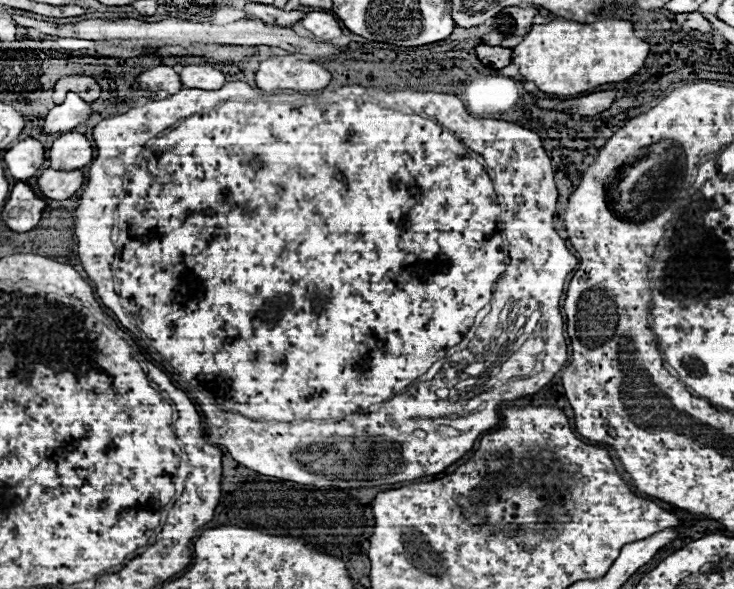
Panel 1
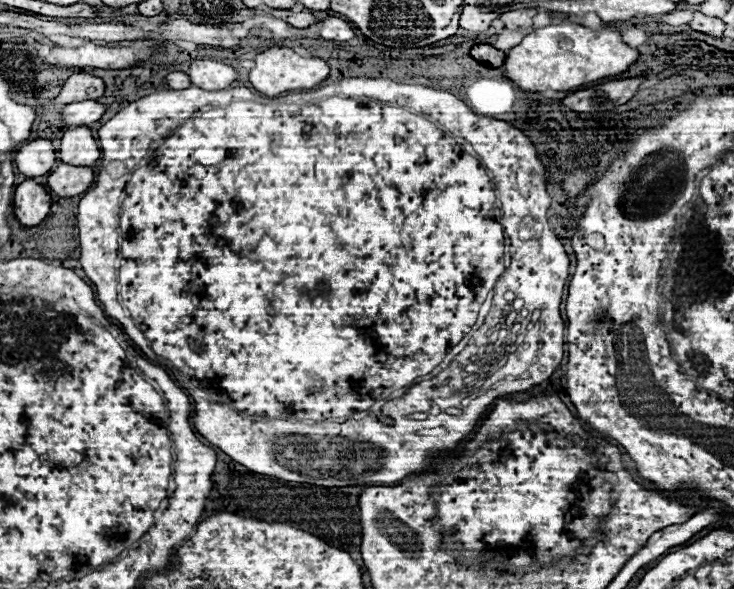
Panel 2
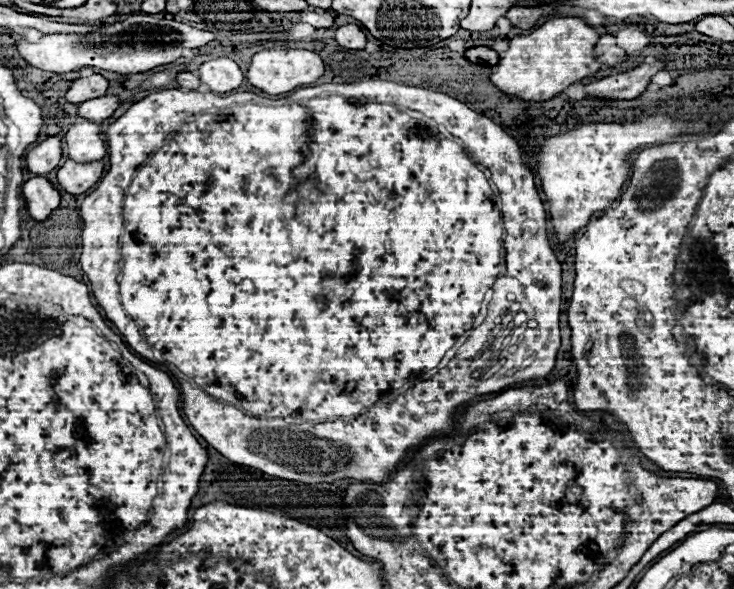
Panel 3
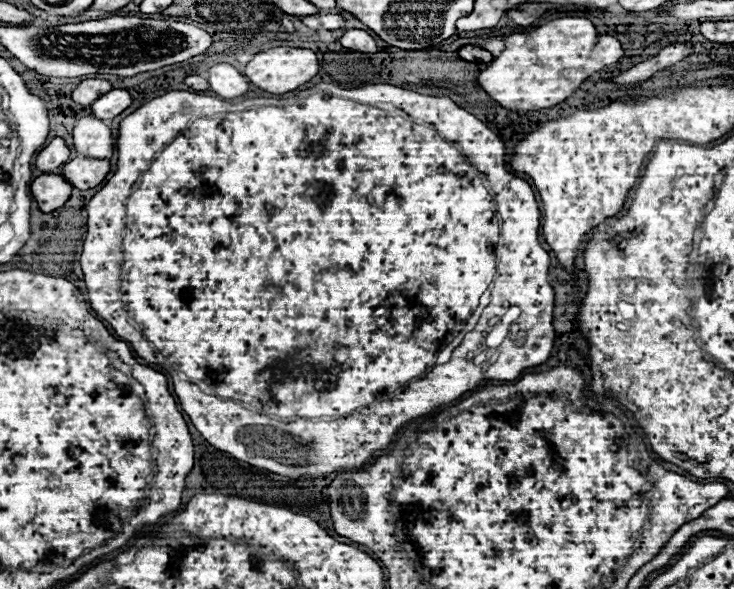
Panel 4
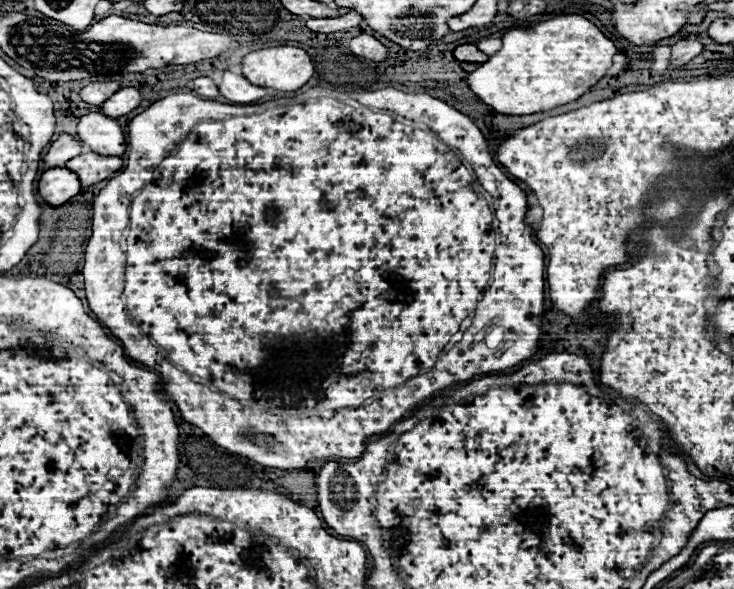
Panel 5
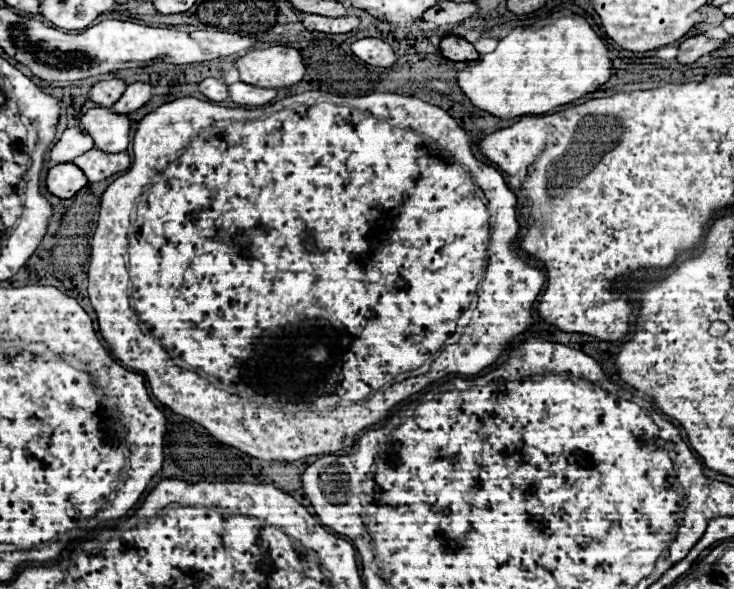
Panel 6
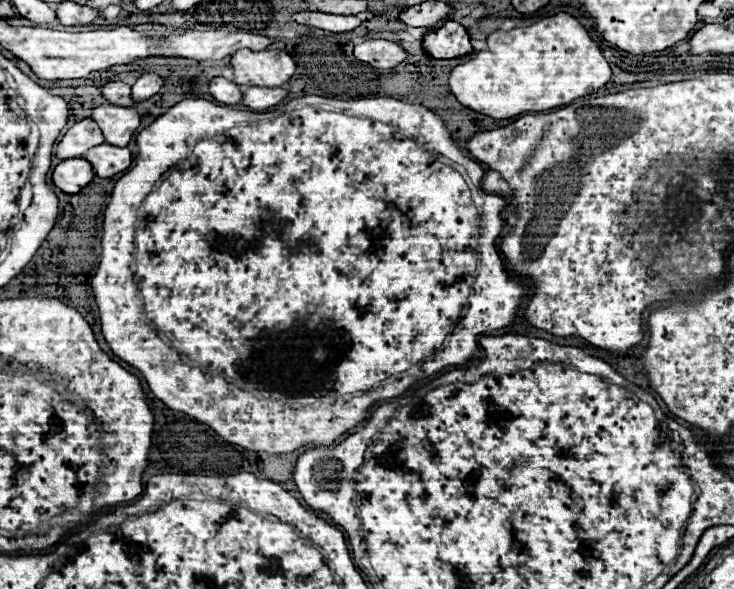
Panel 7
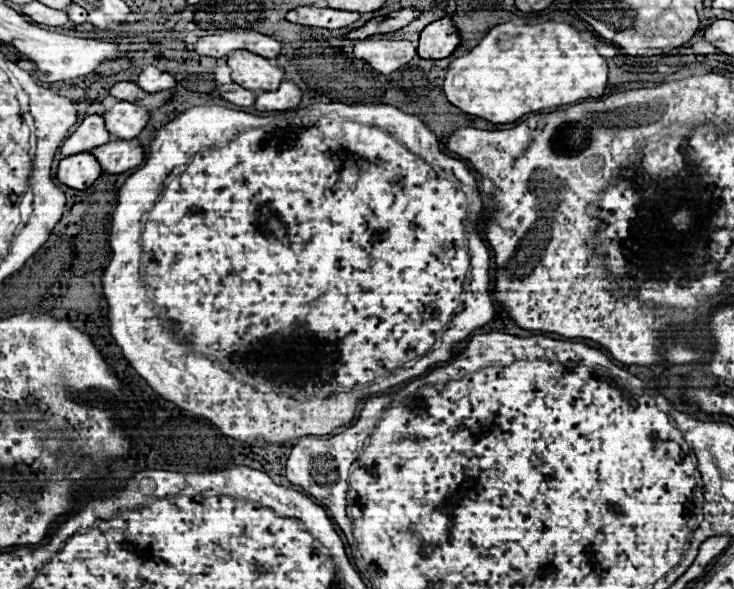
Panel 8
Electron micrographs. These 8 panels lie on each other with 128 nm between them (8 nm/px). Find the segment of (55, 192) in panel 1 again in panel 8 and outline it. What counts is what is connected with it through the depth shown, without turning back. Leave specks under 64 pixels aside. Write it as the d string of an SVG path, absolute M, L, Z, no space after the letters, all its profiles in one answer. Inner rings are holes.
M110 140L108 144L90 150L90 154L100 162L104 174L122 174L144 160L144 150L138 140Z

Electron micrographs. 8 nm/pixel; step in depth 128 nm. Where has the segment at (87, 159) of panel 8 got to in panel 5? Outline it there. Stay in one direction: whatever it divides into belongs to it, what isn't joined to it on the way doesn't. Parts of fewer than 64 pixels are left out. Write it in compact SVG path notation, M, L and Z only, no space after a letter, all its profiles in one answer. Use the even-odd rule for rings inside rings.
M50 168L38 182L38 192L48 206L62 206L80 192L80 180L68 168Z

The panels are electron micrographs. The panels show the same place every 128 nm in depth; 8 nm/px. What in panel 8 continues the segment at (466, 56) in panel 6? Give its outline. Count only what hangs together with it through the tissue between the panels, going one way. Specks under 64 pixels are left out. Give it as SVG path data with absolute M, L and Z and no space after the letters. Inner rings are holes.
M450 16L436 20L428 24L422 34L420 34L420 46L418 46L418 56L426 60L440 60L448 58L458 46L462 38L458 28L452 24Z

